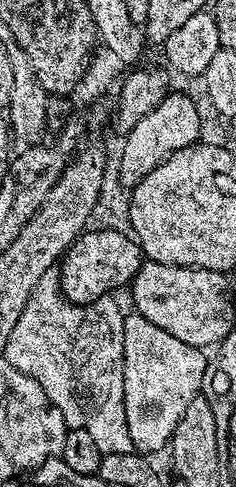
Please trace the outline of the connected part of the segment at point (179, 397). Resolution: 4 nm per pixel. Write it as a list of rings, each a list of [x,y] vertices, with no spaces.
[[[131,313],[124,318],[123,321],[123,344],[125,345],[125,353],[123,354],[123,376],[125,377],[125,419],[129,425],[129,435],[133,437],[133,445],[135,451],[139,453],[151,453],[147,451],[159,451],[168,446],[171,441],[171,431],[165,429],[163,431],[163,415],[171,415],[170,417],[178,417],[185,413],[185,409],[189,405],[189,401],[193,401],[199,394],[199,386],[204,386],[205,380],[209,375],[209,359],[206,359],[204,352],[200,348],[193,345],[185,345],[185,341],[177,341],[177,337],[173,337],[173,333],[165,333],[165,329],[157,329],[157,325],[153,325],[153,321],[145,321],[145,317],[141,317],[137,313]]]

